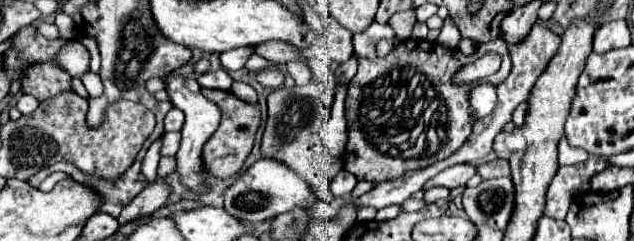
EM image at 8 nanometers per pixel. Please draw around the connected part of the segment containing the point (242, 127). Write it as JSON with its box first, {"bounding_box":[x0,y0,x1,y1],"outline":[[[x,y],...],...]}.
{"bounding_box":[201,90,261,180],"outline":[[[201,90],[205,98],[209,98],[211,102],[215,102],[221,110],[221,124],[219,128],[211,134],[209,142],[205,142],[203,146],[203,166],[207,170],[207,174],[225,180],[231,178],[235,174],[239,174],[245,158],[249,156],[251,148],[253,148],[253,140],[255,140],[255,132],[259,128],[259,120],[261,120],[261,112],[257,104],[245,104],[239,98],[235,98],[231,92],[223,92],[223,90]]]}

